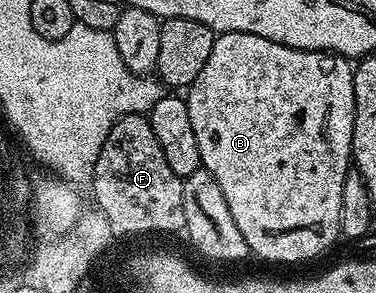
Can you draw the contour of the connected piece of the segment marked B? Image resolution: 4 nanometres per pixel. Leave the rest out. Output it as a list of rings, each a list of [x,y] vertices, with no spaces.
[[[226,31],[217,34],[214,49],[210,49],[210,58],[206,60],[206,65],[202,65],[202,73],[198,73],[191,87],[187,88],[190,126],[194,128],[194,138],[198,140],[200,166],[212,174],[214,181],[218,181],[222,193],[226,196],[226,205],[230,205],[234,225],[238,225],[238,233],[242,233],[253,256],[269,259],[272,263],[300,263],[303,259],[312,259],[315,255],[322,254],[338,239],[342,185],[352,163],[352,134],[356,116],[353,70],[353,64],[349,60],[342,55],[334,55],[331,51],[299,51],[293,47],[278,45],[274,41],[266,41],[266,37],[258,37],[254,33]]]

